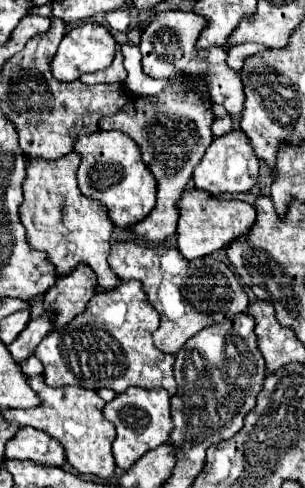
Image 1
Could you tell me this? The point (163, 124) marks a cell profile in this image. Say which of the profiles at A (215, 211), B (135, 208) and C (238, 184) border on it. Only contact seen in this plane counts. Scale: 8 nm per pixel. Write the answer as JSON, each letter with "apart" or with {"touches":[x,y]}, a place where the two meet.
{"A":{"touches":[178,211]},"B":{"touches":[144,163]},"C":{"touches":[201,157]}}

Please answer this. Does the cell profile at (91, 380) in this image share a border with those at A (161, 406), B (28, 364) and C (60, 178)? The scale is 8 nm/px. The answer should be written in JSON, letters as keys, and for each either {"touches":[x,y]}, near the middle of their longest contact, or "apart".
{"A":{"touches":[146,388]},"B":{"touches":[40,361]},"C":{"touches":[109,289]}}

